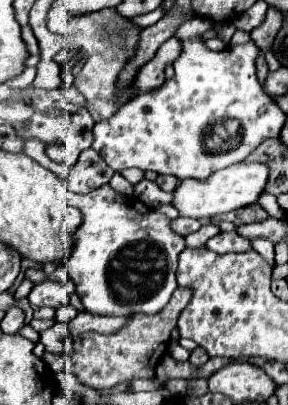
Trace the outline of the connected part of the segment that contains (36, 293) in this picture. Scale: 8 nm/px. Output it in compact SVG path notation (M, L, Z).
M44 280L44 282L36 284L30 290L28 300L30 300L32 306L52 306L52 308L58 308L64 302L62 286L52 282L52 280Z

